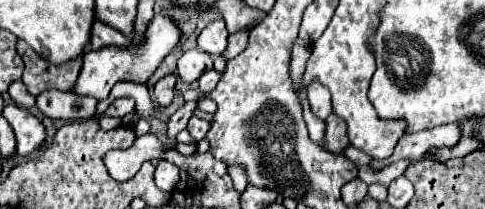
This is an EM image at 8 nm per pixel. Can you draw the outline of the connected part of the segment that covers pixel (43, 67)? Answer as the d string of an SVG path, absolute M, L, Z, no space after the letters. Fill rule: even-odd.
M18 41L18 53L24 59L24 75L22 75L22 83L28 87L28 91L32 95L42 93L44 89L60 89L60 91L70 91L78 71L80 71L80 63L82 59L76 61L68 61L64 65L52 65L48 61L44 61L40 55L36 55L36 51L32 51L24 41Z

